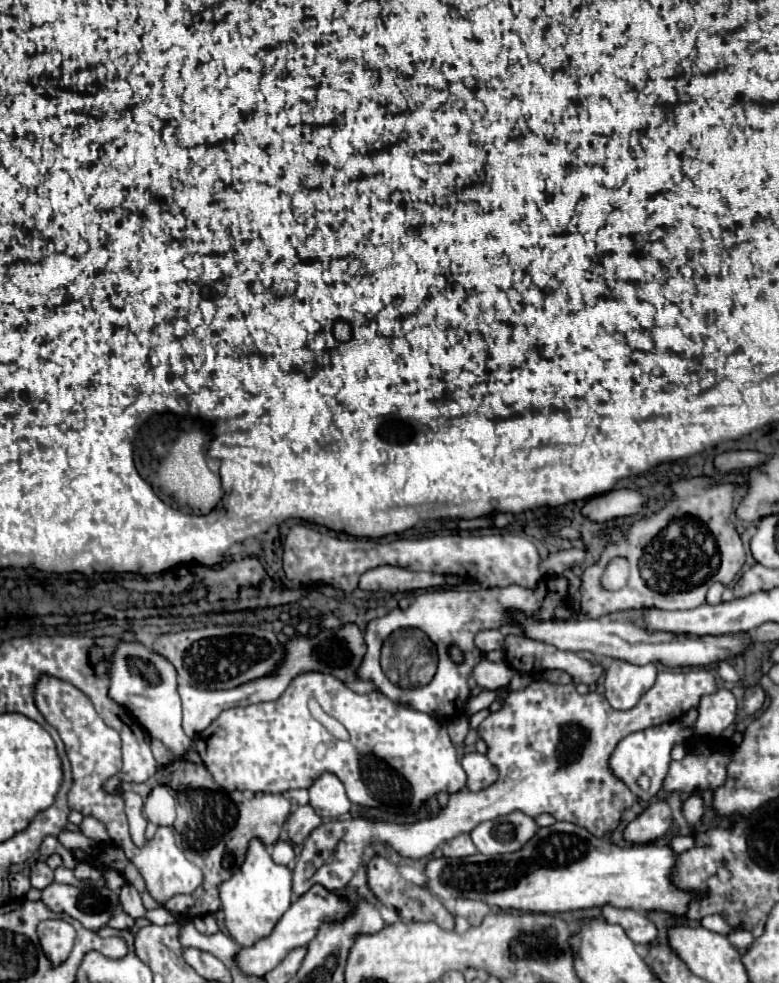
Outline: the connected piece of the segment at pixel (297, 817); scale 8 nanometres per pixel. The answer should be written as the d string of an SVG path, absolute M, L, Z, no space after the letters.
M305 805L305 807L297 807L287 821L287 829L289 829L289 837L293 843L303 843L305 837L321 825L321 817L315 815L315 811Z

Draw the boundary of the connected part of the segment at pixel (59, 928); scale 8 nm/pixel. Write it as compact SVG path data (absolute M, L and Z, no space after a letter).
M47 919L39 923L37 933L39 933L41 949L45 951L53 967L57 967L57 963L63 963L69 957L73 949L73 941L75 941L75 929L67 921Z

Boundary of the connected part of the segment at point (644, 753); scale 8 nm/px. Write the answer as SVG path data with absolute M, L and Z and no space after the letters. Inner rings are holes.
M679 721L675 723L663 723L663 725L657 725L657 727L649 727L649 729L643 729L643 731L637 731L637 733L631 733L627 737L623 737L617 747L613 749L613 755L609 759L609 769L613 771L613 775L617 779L621 779L639 799L643 801L649 801L657 795L657 791L661 789L663 785L663 779L667 775L667 769L669 769L669 763L671 763L671 749L675 743L687 743L689 739L693 737L693 729L685 729ZM641 775L647 775L649 777L649 789L641 789L637 779Z

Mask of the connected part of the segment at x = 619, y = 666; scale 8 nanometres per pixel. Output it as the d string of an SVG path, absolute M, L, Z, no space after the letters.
M611 661L605 673L605 697L615 709L631 709L651 689L657 677L653 663L637 667L625 661Z

